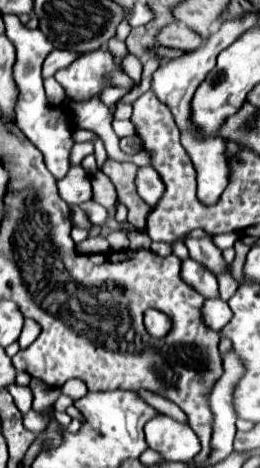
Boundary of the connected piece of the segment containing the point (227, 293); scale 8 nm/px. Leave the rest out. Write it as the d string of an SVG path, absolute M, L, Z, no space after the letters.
M226 264L226 268L216 278L218 280L218 292L220 292L220 296L224 300L228 300L236 292L236 288L238 288L238 282L234 280L234 276L230 272L230 264Z

